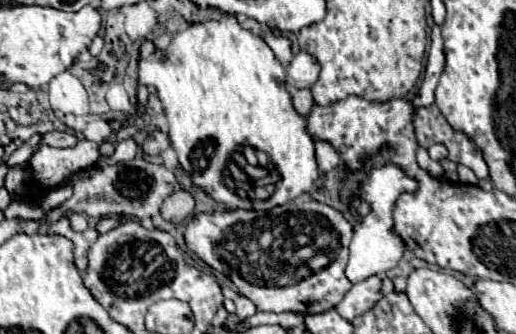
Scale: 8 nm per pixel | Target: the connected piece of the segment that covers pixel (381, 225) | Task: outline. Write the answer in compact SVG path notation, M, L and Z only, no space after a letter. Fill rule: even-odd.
M384 164L384 166L370 170L368 180L362 184L362 198L366 198L366 202L370 204L370 214L364 216L362 222L358 222L354 226L354 238L350 244L350 260L346 266L346 276L350 282L356 284L368 276L384 274L384 272L396 268L398 260L402 258L404 244L392 232L392 224L394 224L392 208L394 208L398 194L404 190L408 190L408 192L416 190L416 182L410 176L404 176L404 172L400 172L400 168L396 168L392 164Z

